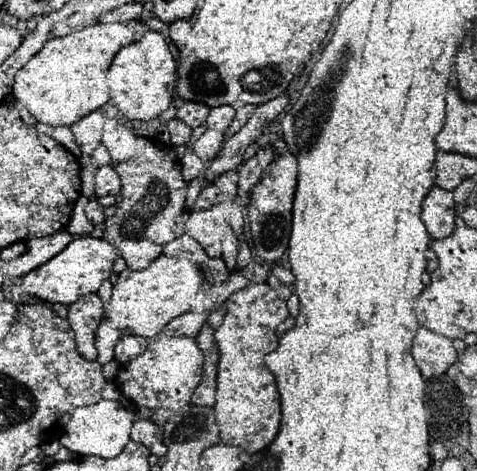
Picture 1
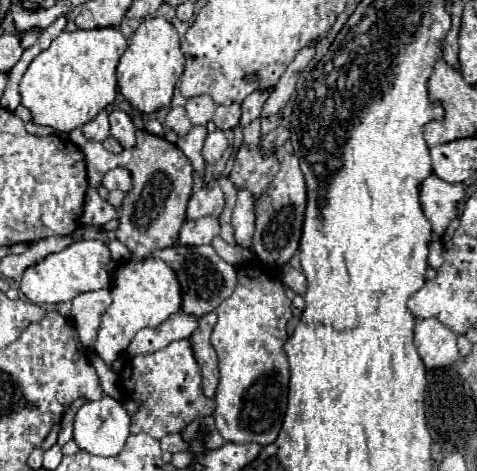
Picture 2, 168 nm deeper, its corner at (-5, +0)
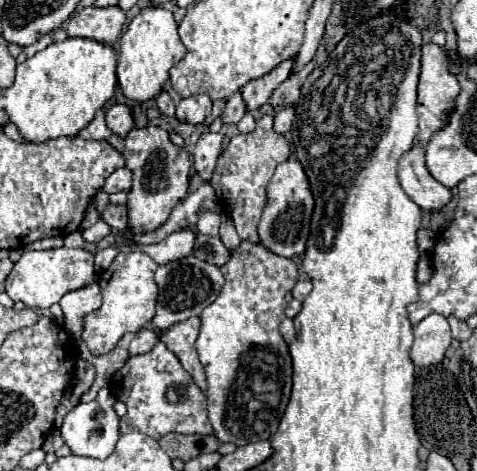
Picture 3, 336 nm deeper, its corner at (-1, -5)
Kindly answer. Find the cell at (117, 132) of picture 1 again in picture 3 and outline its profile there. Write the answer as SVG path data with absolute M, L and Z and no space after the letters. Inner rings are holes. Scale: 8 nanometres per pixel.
M114 104L114 106L110 106L108 112L106 112L106 124L108 124L108 128L114 134L126 138L126 134L134 128L132 110L126 104Z

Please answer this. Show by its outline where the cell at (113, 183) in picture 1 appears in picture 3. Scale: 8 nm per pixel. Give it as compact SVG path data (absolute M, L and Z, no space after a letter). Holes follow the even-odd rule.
M118 168L116 172L112 172L108 178L106 178L106 184L104 184L104 192L112 194L112 192L122 192L122 190L130 190L132 186L132 172L130 168Z

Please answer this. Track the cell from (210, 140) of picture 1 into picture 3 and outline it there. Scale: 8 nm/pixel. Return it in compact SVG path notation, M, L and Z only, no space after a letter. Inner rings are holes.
M204 132L194 148L194 168L202 180L210 180L216 168L216 160L222 152L222 134Z

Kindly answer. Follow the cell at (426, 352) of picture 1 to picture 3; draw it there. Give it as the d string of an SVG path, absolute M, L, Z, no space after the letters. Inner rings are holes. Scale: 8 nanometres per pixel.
M430 314L414 326L414 344L410 358L416 366L434 366L444 358L452 342L448 320L442 314Z

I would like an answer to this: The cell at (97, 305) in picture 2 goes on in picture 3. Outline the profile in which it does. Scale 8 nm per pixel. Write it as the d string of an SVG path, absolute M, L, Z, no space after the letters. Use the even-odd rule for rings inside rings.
M94 282L94 284L82 286L78 290L72 290L62 296L60 306L64 312L64 328L70 332L72 338L78 340L84 314L88 314L88 312L96 310L96 306L100 306L100 286Z

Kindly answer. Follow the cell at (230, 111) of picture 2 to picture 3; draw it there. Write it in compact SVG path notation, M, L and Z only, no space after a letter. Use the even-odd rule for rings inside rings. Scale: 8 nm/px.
M236 92L234 96L228 98L228 104L222 112L222 120L224 120L224 124L238 124L244 114L246 114L246 104L244 104L240 92Z

